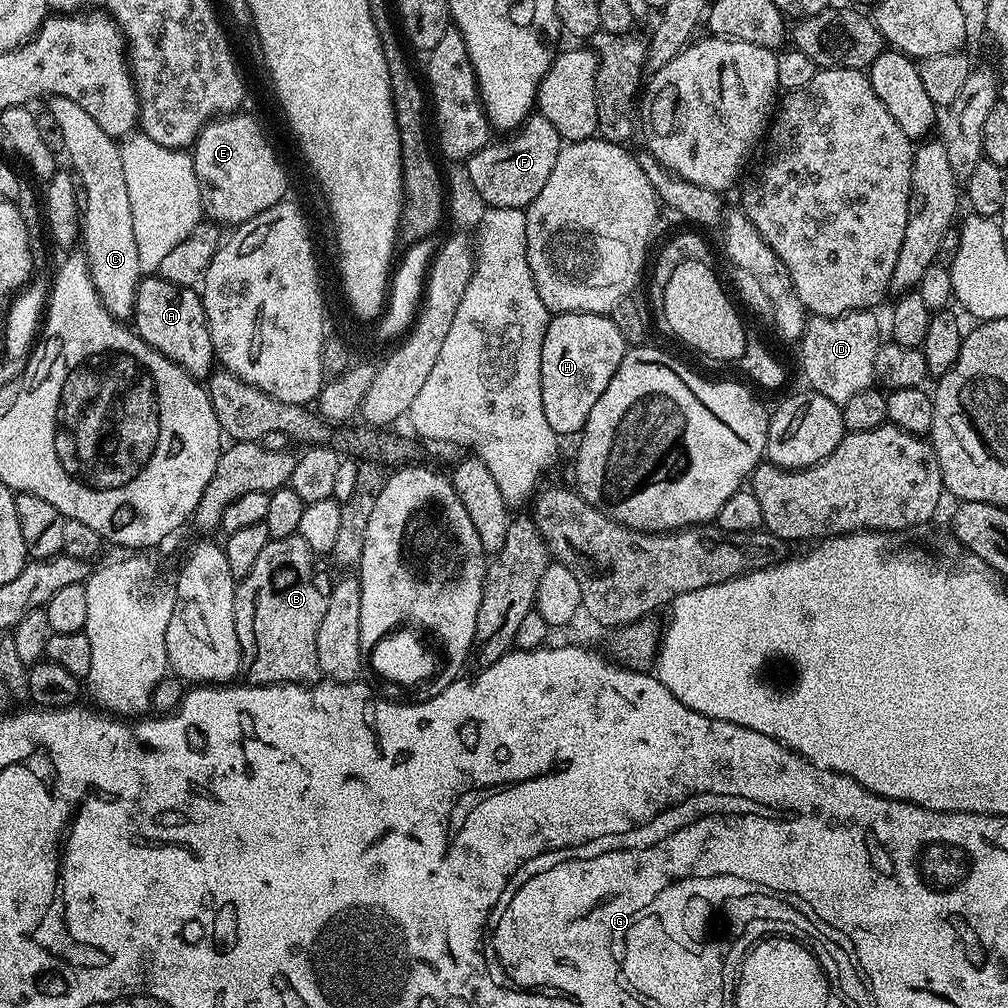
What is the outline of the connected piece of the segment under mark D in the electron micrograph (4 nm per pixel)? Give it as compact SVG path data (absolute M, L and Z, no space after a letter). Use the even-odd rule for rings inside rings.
M872 310L847 312L844 316L812 316L798 341L800 368L811 391L843 406L854 394L873 387L874 354L880 349L880 324Z

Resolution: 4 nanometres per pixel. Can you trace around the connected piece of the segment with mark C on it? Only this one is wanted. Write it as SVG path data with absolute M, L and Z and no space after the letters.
M51 97L50 111L62 129L64 152L82 189L82 255L88 260L94 290L98 290L102 306L106 306L113 318L131 321L142 273L138 246L134 242L134 218L130 215L130 194L126 191L120 144L106 134L82 106L70 102L70 98Z

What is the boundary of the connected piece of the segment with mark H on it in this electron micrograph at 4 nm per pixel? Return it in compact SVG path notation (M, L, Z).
M561 312L549 319L546 338L542 338L542 411L557 437L575 437L583 432L594 402L610 386L610 378L614 378L625 351L622 330L614 326L611 315Z

